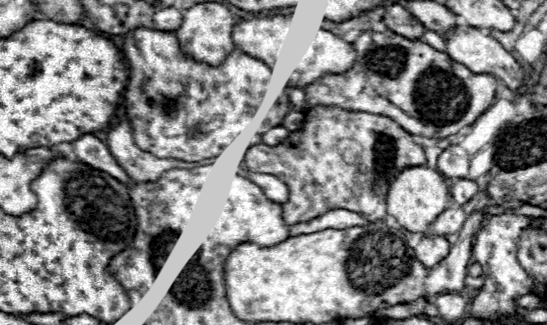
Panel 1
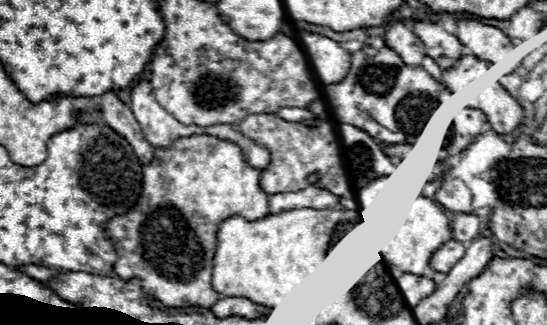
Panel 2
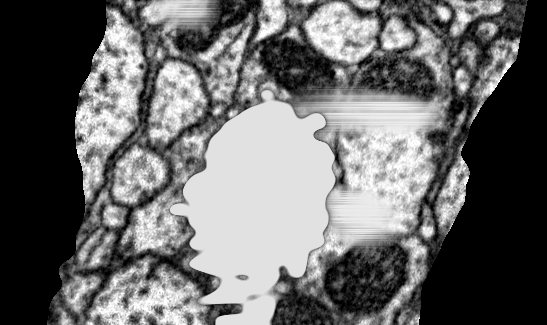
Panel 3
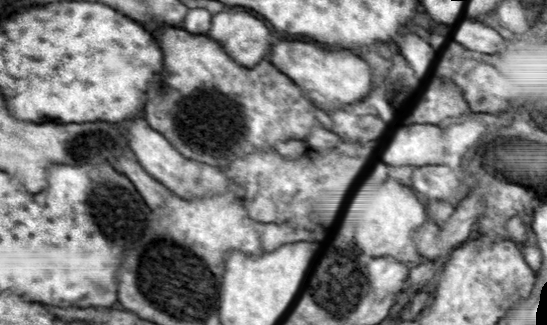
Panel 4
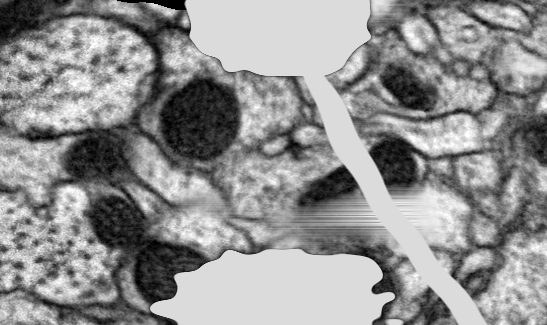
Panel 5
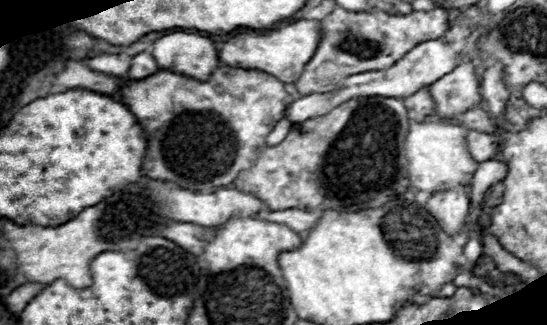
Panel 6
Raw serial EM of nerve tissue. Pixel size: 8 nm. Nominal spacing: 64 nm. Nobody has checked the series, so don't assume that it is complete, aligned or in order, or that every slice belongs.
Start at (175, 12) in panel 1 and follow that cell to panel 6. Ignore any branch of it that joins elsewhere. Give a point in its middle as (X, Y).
(144, 66)

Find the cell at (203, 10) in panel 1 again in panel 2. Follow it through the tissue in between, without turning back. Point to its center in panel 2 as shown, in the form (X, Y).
(253, 11)

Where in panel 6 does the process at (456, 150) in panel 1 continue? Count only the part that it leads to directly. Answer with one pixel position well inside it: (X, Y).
(459, 92)

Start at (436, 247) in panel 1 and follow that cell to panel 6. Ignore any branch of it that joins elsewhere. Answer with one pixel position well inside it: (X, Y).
(451, 208)

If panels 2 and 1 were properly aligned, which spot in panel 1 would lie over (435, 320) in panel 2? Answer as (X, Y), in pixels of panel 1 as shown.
(454, 282)

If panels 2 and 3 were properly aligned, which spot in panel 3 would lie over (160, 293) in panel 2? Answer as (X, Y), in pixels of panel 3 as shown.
(411, 288)

